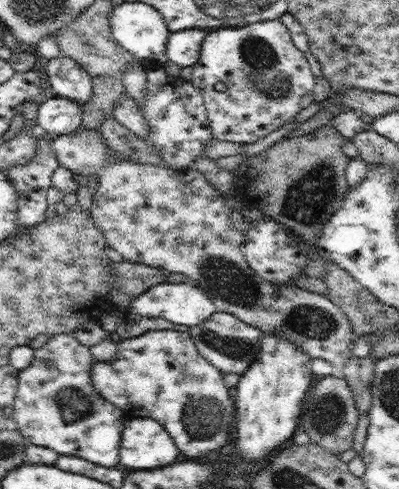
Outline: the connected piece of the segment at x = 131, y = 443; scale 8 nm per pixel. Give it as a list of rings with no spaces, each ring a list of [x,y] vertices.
[[[150,417],[126,420],[119,454],[122,469],[155,469],[171,465],[179,453],[163,424]]]

